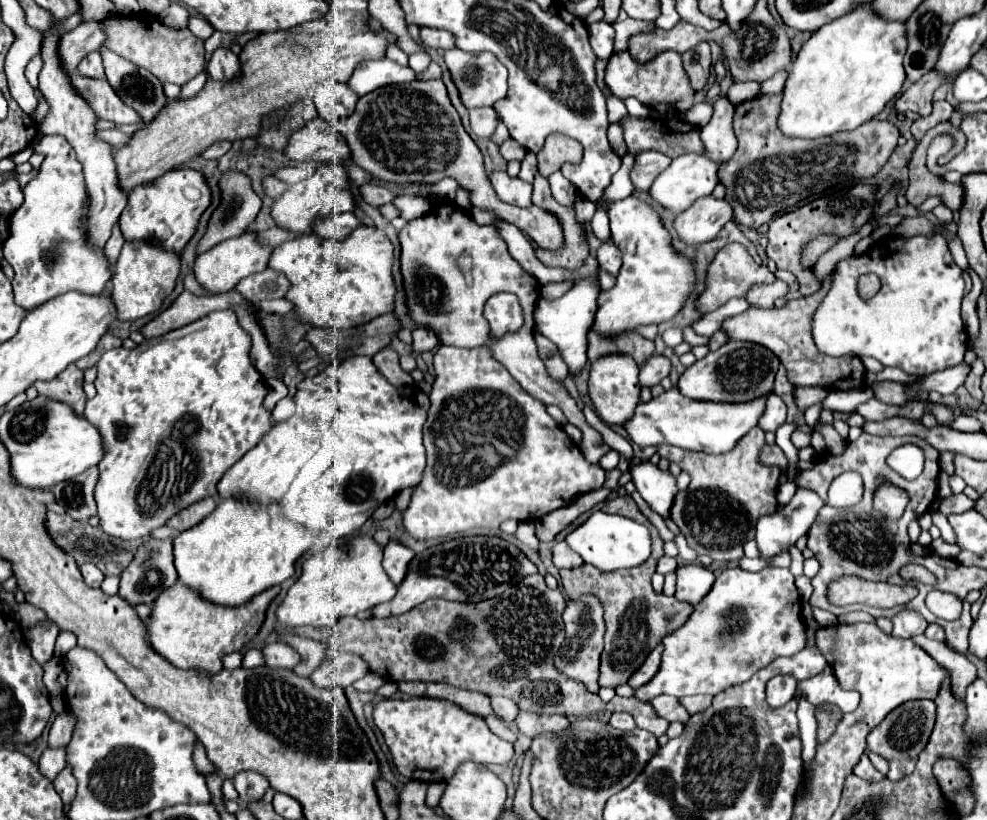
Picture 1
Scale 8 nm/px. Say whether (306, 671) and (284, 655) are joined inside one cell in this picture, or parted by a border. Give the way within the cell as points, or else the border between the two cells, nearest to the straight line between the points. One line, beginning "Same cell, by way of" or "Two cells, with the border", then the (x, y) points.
Two cells, with the border (279, 638), (283, 642), (286, 642), (286, 645), (292, 646), (301, 655), (301, 663), (297, 664), (297, 666), (293, 668), (293, 671)

